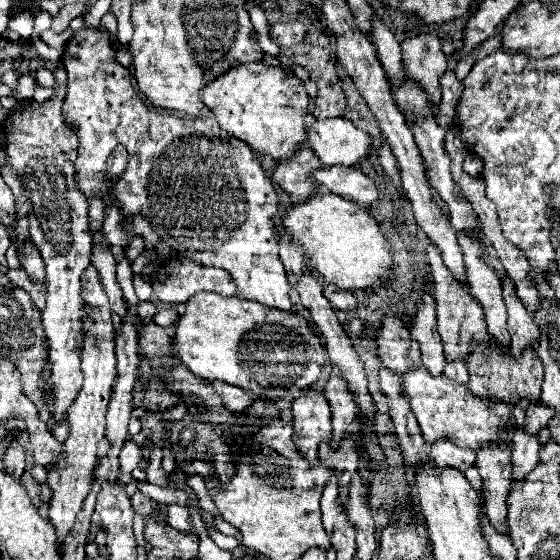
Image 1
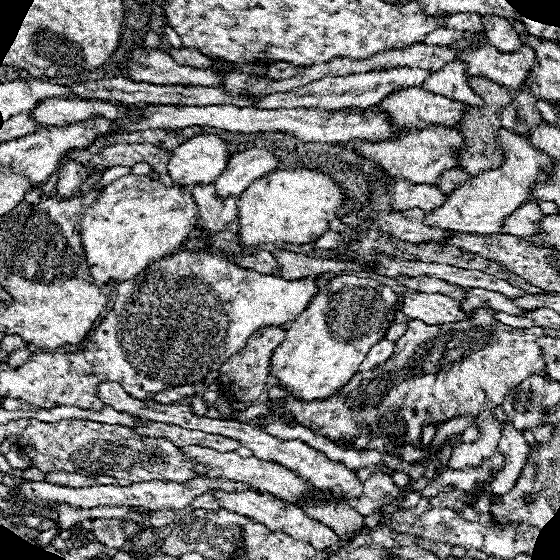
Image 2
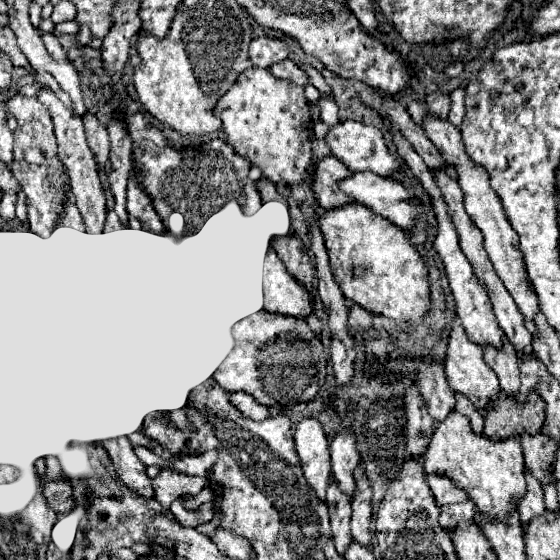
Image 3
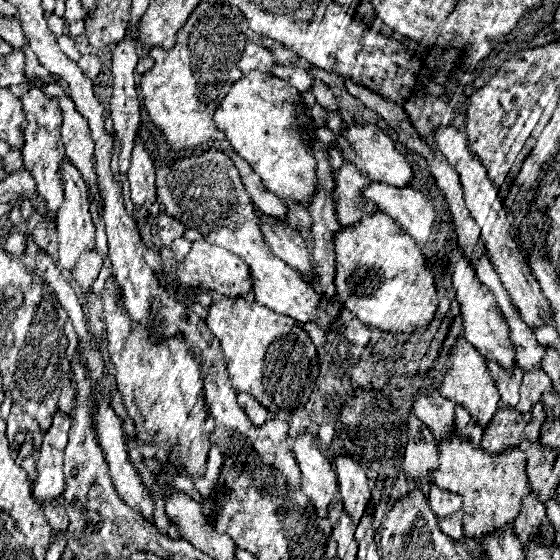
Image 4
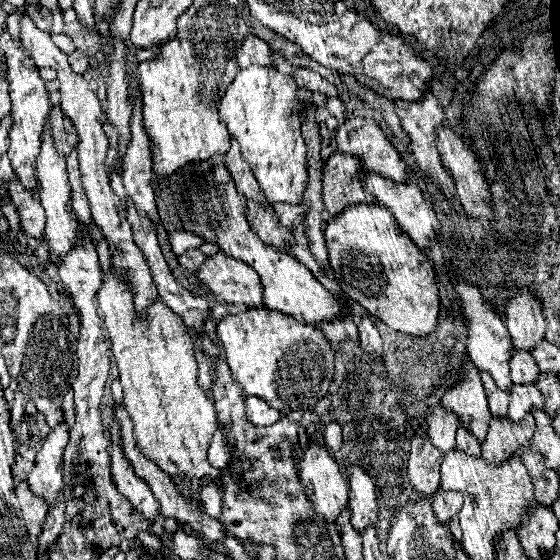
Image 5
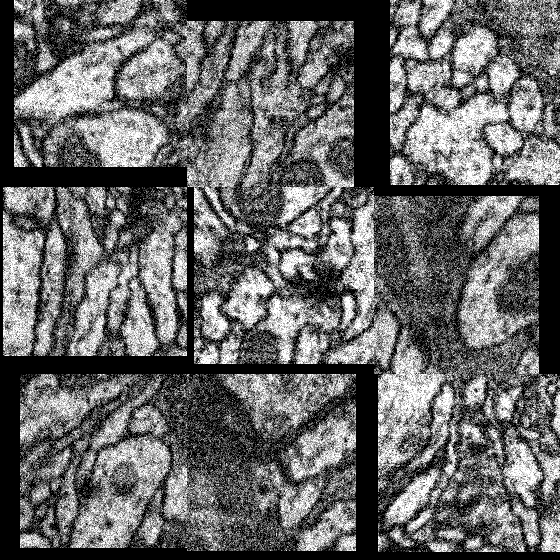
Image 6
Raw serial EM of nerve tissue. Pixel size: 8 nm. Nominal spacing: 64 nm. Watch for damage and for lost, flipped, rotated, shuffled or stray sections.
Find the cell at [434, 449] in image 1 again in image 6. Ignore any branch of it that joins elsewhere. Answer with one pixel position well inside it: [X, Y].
[505, 140]

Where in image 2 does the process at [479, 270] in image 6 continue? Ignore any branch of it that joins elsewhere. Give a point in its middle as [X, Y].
[297, 207]

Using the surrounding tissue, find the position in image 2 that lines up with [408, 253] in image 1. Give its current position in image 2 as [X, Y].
[319, 165]

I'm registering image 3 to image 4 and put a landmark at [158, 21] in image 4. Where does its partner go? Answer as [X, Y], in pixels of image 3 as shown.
[152, 14]

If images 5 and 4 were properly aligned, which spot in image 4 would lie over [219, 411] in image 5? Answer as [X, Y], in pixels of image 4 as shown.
[218, 410]

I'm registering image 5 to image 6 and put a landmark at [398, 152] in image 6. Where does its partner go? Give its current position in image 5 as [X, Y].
[545, 518]

